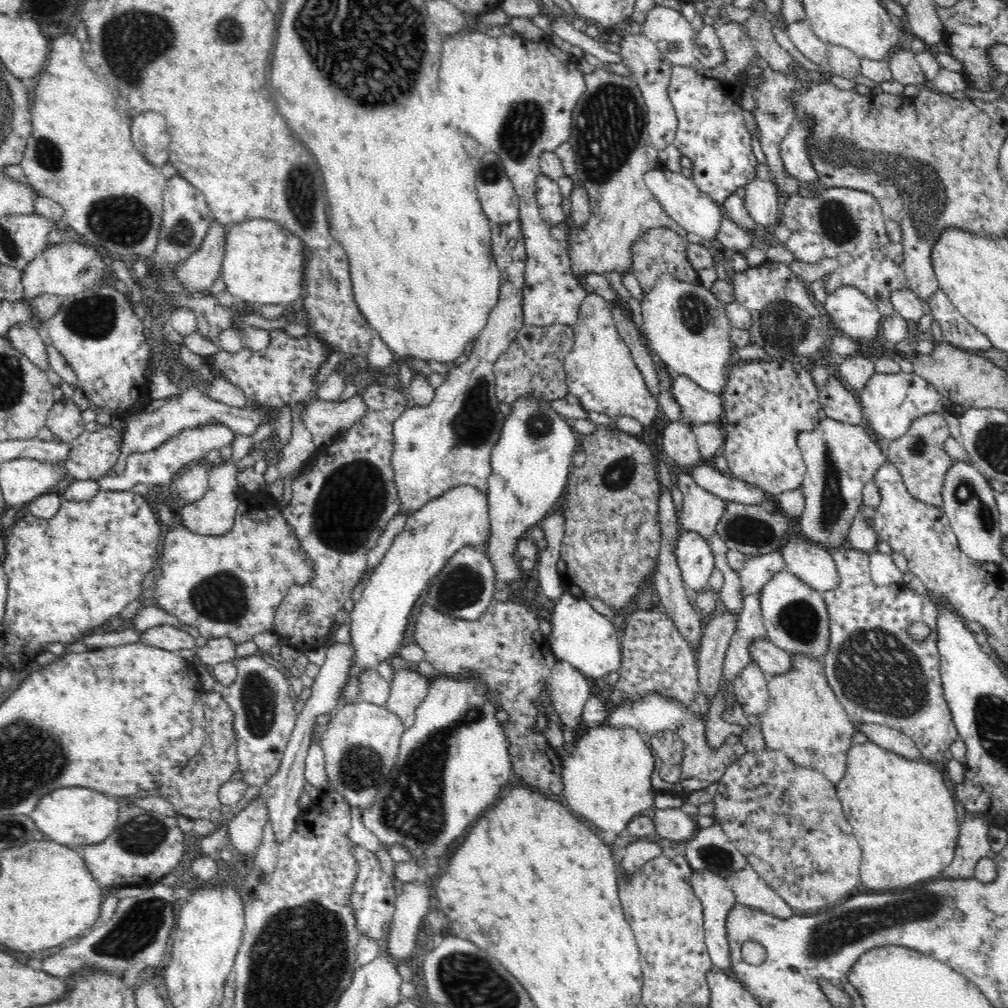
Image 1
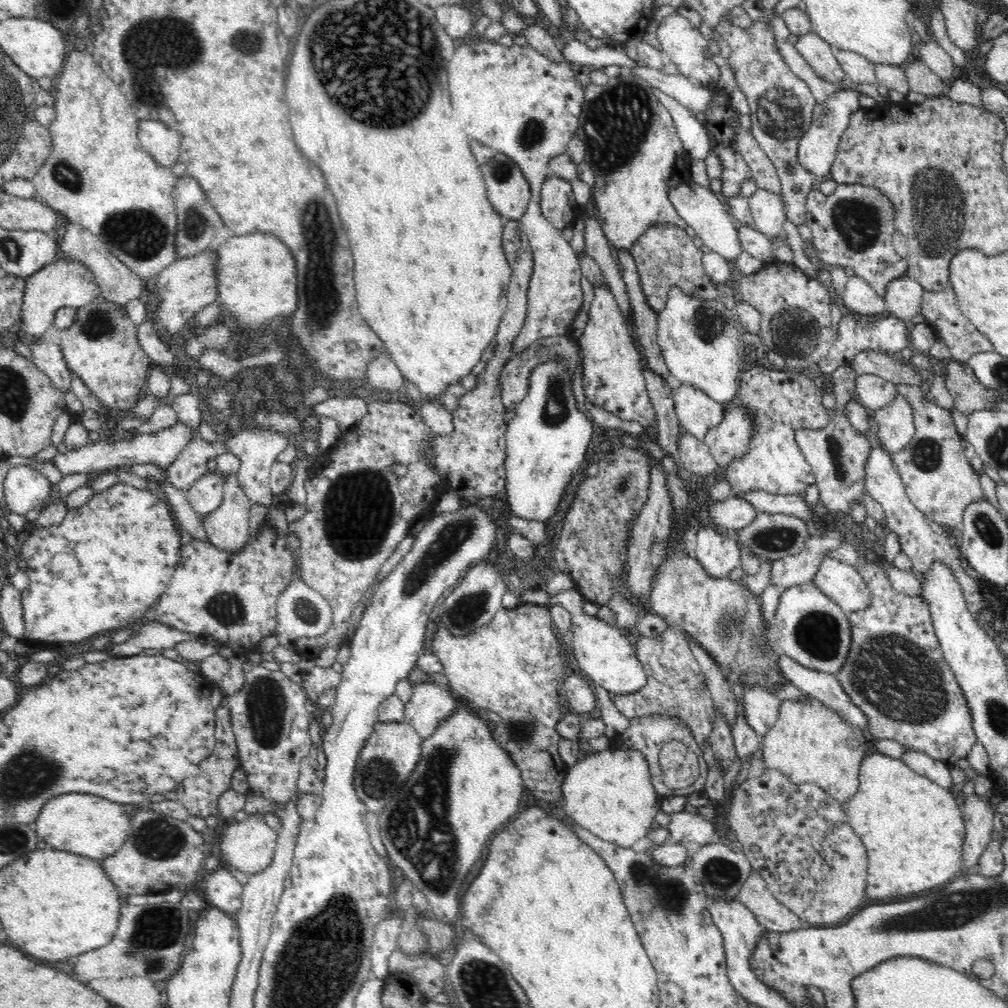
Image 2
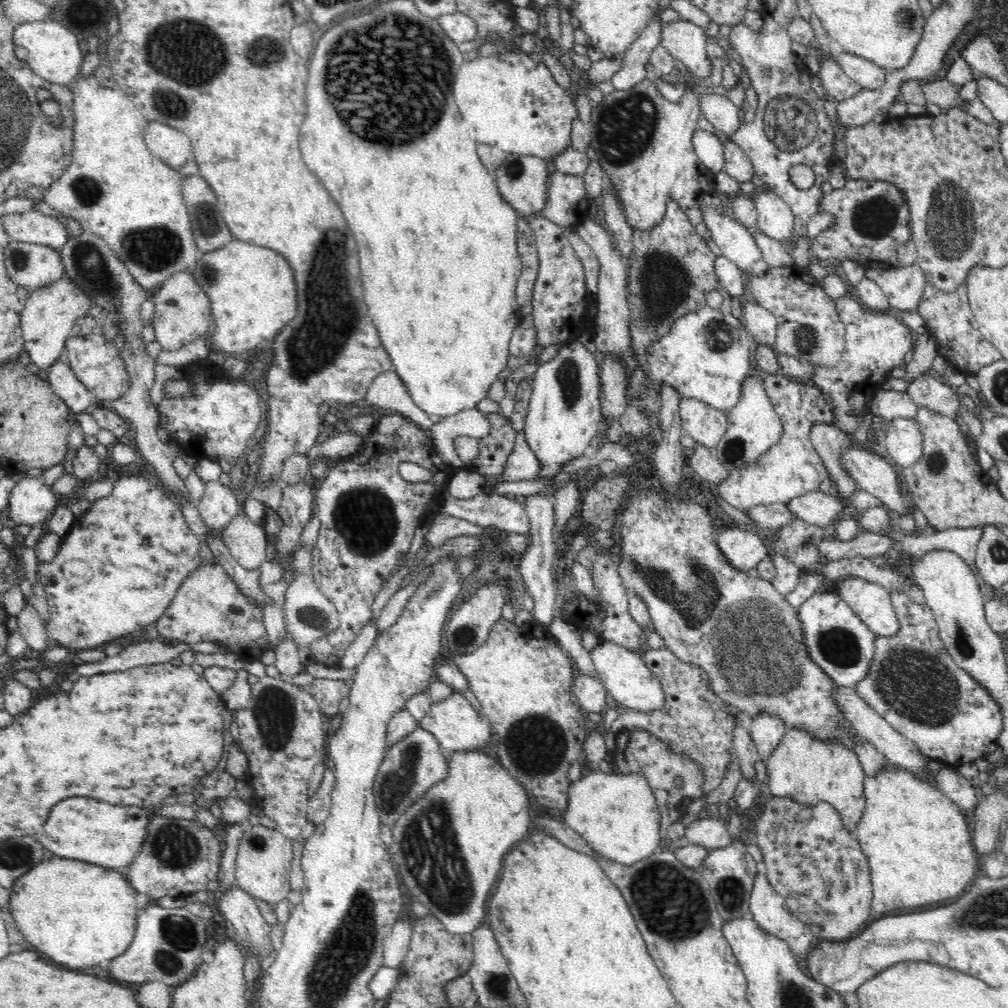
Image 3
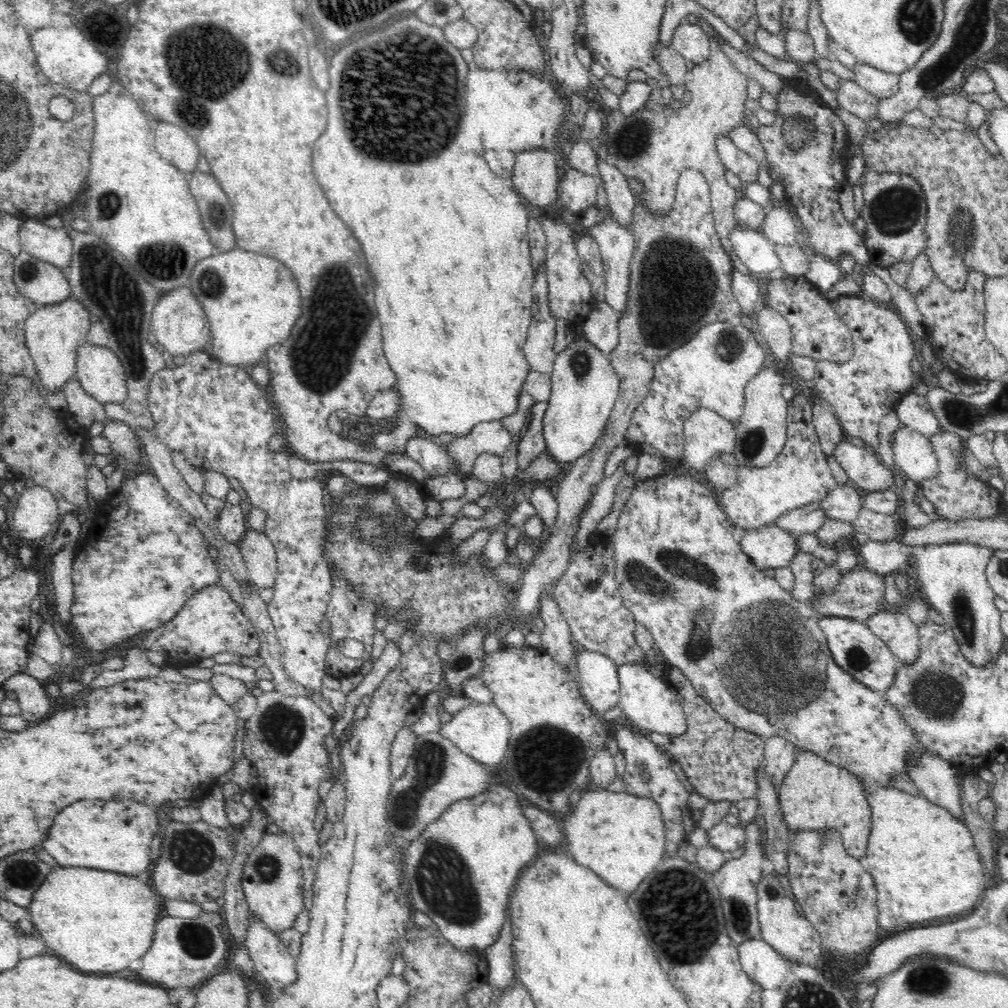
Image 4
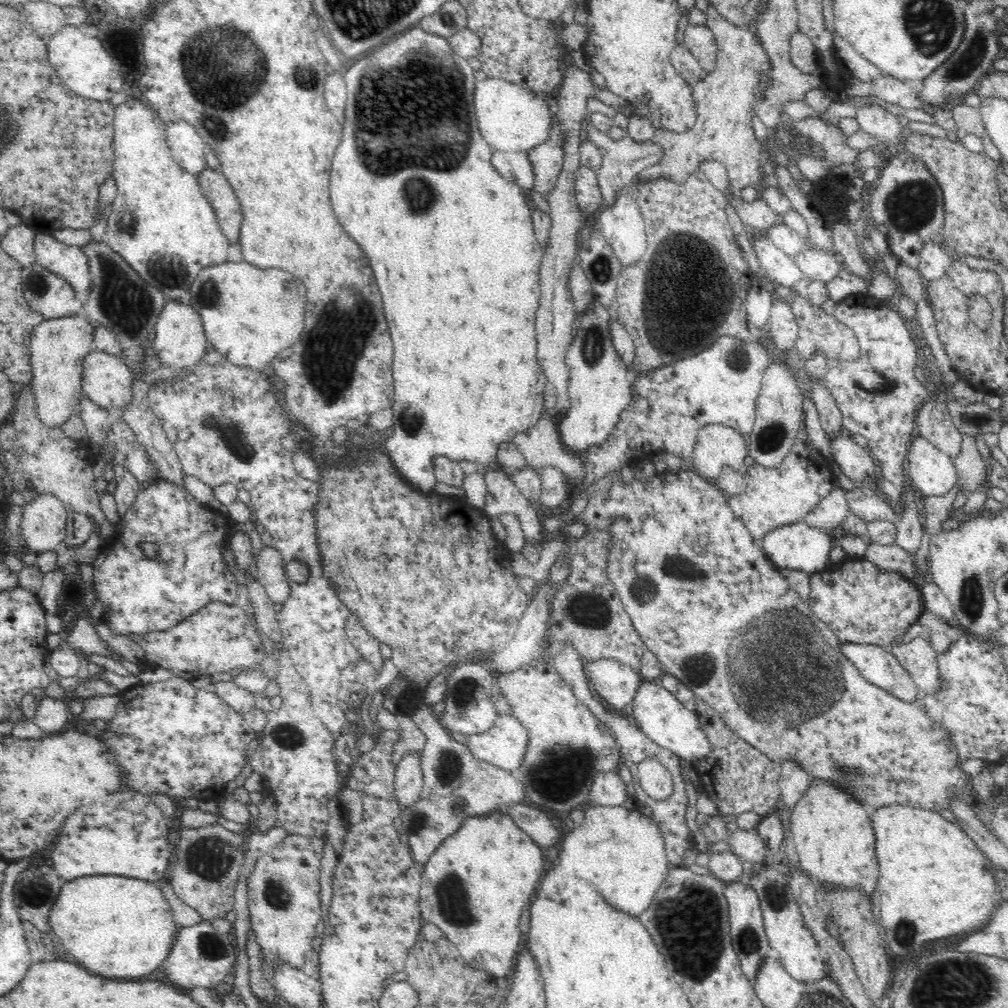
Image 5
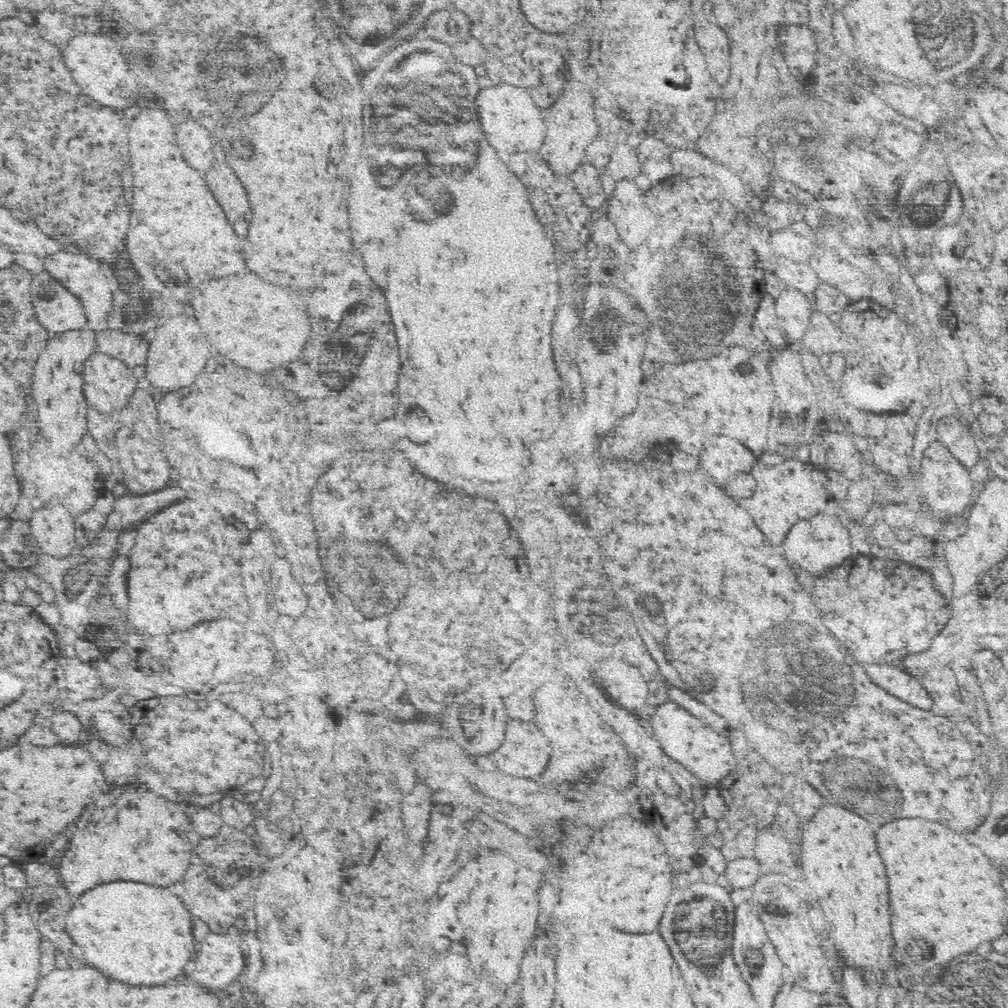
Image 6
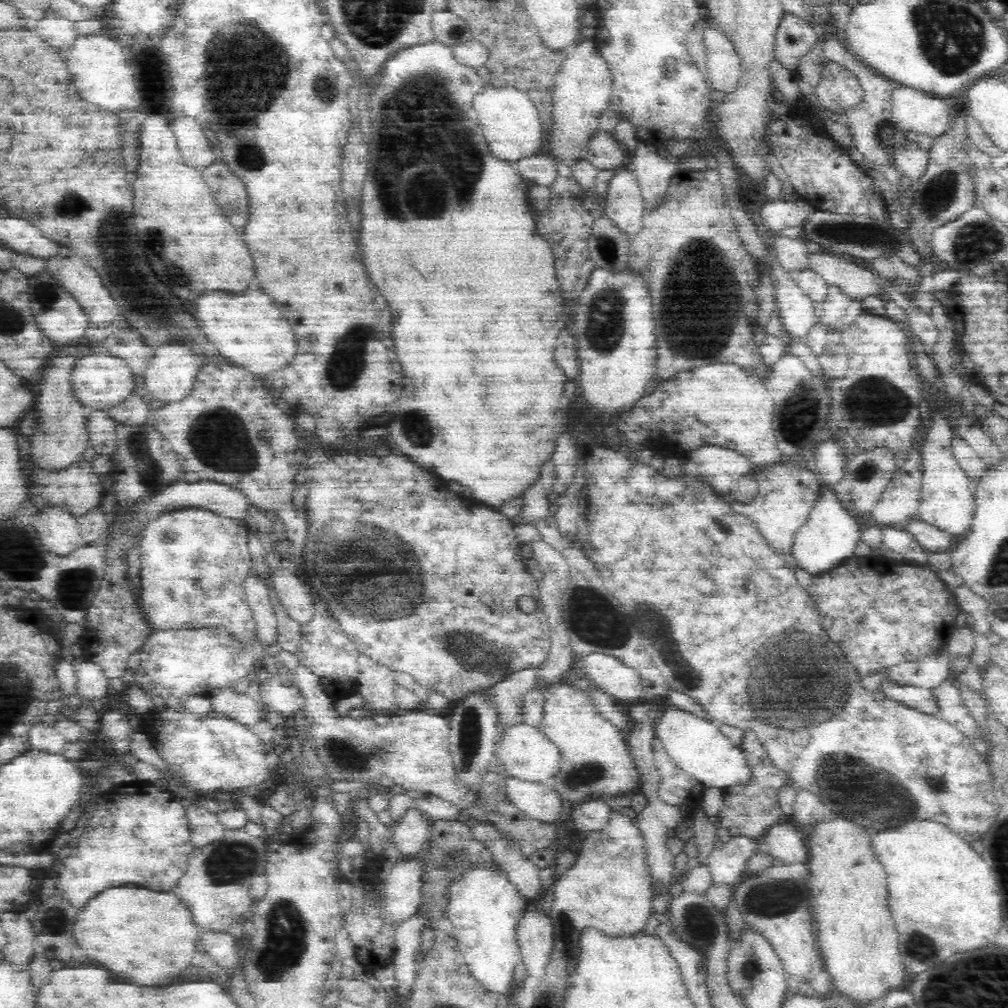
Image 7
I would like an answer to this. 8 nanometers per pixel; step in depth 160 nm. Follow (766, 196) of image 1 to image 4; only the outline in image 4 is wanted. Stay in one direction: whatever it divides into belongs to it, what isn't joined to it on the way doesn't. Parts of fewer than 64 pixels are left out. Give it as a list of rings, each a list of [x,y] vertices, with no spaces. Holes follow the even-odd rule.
[[[785,202],[782,207],[765,209],[760,231],[775,245],[799,245],[802,242],[794,213]]]

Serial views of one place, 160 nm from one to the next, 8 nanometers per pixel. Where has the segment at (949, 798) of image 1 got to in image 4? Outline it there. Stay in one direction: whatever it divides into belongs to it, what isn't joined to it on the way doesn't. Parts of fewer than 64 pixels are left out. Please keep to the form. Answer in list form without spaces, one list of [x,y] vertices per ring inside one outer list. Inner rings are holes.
[[[866,786],[872,806],[872,832],[868,858],[863,865],[872,872],[878,890],[878,918],[883,935],[930,926],[965,916],[990,885],[972,834],[950,810],[928,801],[921,792],[910,795],[894,787]]]

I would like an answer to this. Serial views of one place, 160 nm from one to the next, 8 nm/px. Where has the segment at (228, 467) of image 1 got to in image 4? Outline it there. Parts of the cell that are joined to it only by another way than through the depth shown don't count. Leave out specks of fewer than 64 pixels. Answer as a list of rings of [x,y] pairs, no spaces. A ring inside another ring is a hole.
[[[246,530],[237,543],[250,581],[258,589],[272,588],[277,574],[276,551],[265,533]]]

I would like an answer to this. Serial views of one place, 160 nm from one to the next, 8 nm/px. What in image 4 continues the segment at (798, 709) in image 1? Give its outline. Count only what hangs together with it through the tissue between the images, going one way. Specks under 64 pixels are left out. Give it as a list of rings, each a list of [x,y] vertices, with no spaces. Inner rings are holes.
[[[800,750],[796,752],[794,764],[777,791],[781,812],[790,832],[834,829],[842,838],[846,853],[863,862],[870,834],[870,806],[864,790],[865,786],[862,788],[861,780],[853,772],[830,764],[817,754]]]

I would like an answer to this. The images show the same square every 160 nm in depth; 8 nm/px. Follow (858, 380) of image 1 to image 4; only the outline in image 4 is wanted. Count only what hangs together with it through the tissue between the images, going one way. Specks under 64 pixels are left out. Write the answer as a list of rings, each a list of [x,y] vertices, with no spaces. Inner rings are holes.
[[[906,394],[900,398],[900,402],[896,402],[894,411],[901,426],[910,427],[926,438],[930,439],[938,434],[942,427],[924,396]]]

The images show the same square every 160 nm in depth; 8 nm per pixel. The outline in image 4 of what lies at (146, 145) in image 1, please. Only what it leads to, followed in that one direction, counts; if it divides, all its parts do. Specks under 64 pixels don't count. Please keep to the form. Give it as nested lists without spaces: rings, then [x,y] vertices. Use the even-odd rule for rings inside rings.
[[[160,121],[153,134],[156,148],[163,159],[188,175],[197,168],[196,164],[201,154],[198,152],[195,139],[184,129]]]

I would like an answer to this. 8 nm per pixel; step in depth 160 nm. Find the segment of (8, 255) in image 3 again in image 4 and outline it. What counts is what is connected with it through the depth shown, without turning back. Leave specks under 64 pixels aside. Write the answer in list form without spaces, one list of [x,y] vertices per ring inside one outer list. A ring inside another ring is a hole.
[[[22,250],[18,256],[14,257],[14,276],[16,286],[20,294],[24,294],[29,298],[37,307],[44,307],[47,305],[56,305],[58,302],[65,301],[66,298],[71,296],[71,288],[69,280],[65,276],[62,268],[58,268],[53,264],[48,264],[26,251]]]

